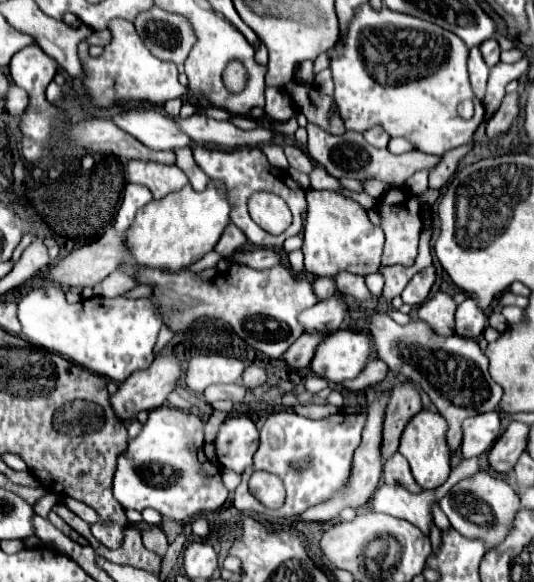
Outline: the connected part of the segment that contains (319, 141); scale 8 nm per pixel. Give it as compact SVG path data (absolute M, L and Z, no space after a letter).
M309 123L307 133L309 133L307 151L309 151L311 159L315 163L319 163L321 167L325 167L327 173L337 179L339 177L353 177L359 181L379 179L385 185L403 185L413 173L417 173L421 169L433 169L441 161L441 157L427 155L417 149L401 153L401 155L393 155L389 149L375 149L363 139L361 133L355 133L355 131L345 131L343 135L333 135L333 133L325 131L323 127Z

